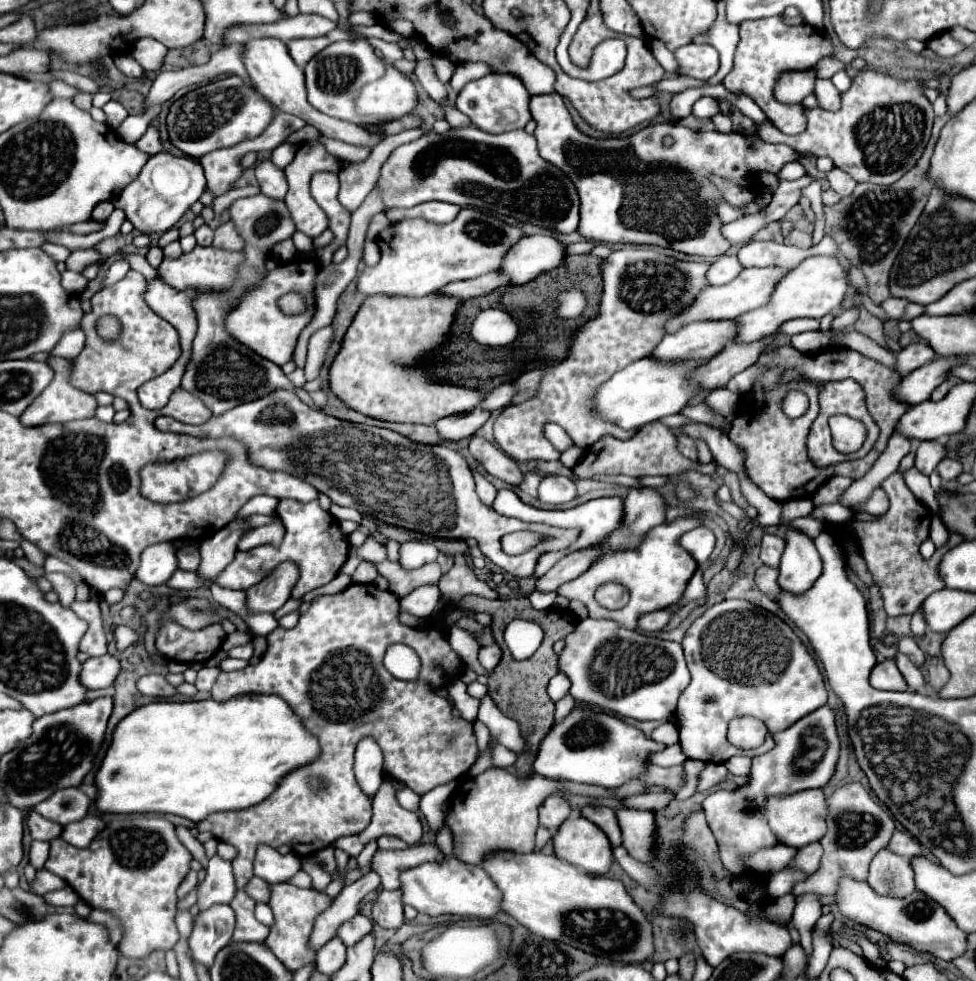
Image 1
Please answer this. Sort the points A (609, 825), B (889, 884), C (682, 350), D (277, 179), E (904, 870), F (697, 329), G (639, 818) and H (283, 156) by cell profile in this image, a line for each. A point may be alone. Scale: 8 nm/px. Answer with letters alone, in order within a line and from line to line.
A
B E
C F
D
G
H

